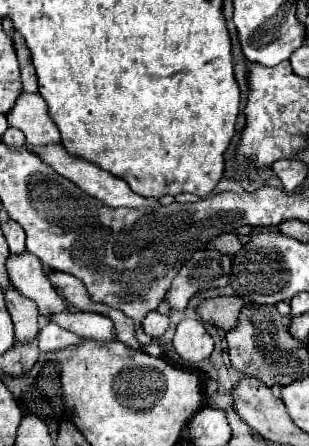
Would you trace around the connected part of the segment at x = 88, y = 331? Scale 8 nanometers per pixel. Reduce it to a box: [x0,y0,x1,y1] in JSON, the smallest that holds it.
[49,312,115,344]

